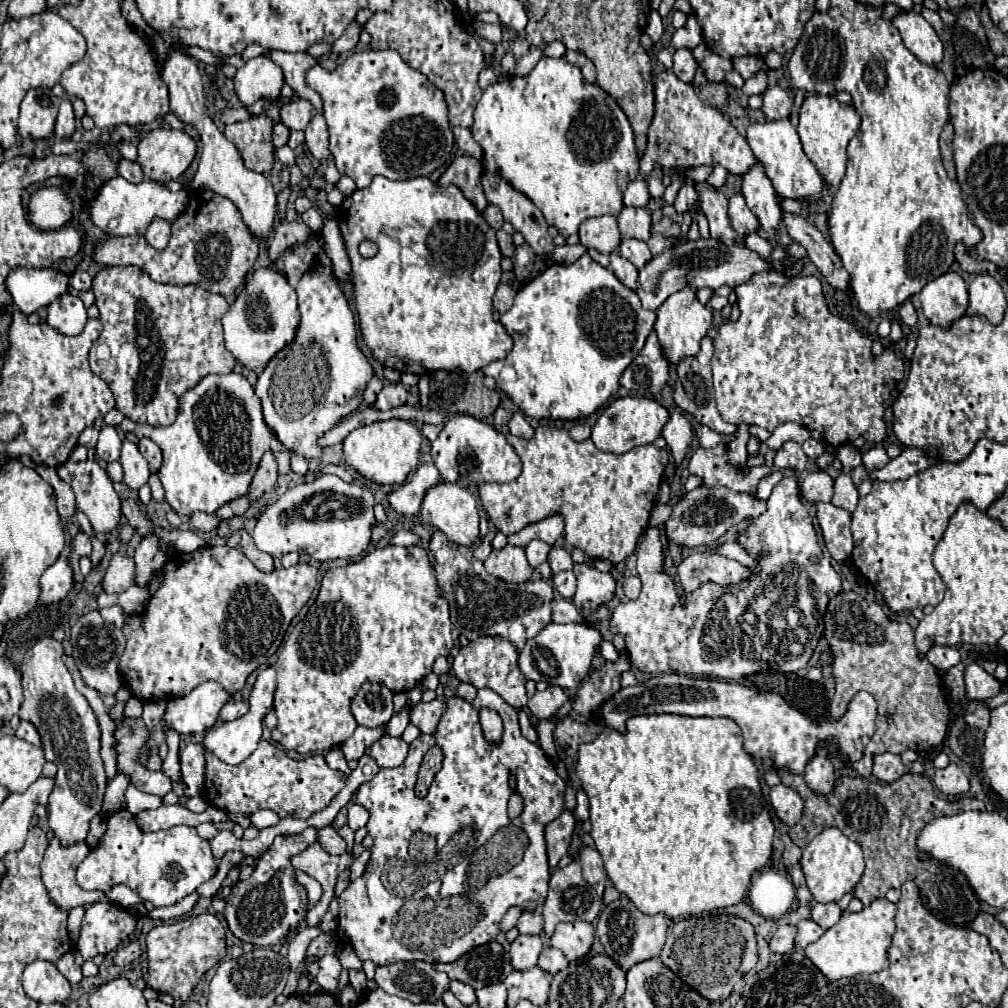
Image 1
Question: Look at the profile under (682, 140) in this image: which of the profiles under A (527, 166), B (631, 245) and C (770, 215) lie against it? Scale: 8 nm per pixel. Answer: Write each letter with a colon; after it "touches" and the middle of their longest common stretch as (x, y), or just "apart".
A: touches (638, 166)
B: apart
C: touches (750, 169)

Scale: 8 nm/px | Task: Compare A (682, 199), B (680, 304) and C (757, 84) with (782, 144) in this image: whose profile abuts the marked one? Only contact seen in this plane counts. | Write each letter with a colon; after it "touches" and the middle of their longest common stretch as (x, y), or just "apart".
A: apart
B: apart
C: apart

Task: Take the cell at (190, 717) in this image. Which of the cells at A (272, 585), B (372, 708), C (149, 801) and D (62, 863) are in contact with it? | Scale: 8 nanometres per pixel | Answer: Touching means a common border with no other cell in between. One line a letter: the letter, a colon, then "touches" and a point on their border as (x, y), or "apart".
A: touches (200, 684)
B: apart
C: apart
D: apart

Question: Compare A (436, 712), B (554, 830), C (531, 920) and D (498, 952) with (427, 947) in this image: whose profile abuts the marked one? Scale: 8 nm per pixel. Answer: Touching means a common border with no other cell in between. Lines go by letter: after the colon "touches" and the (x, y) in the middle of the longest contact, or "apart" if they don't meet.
A: touches (438, 722)
B: touches (545, 840)
C: touches (531, 910)
D: touches (464, 953)

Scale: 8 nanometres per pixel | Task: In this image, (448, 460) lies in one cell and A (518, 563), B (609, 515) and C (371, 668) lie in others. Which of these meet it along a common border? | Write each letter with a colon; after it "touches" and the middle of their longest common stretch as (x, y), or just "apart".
A: apart
B: touches (516, 454)
C: apart

